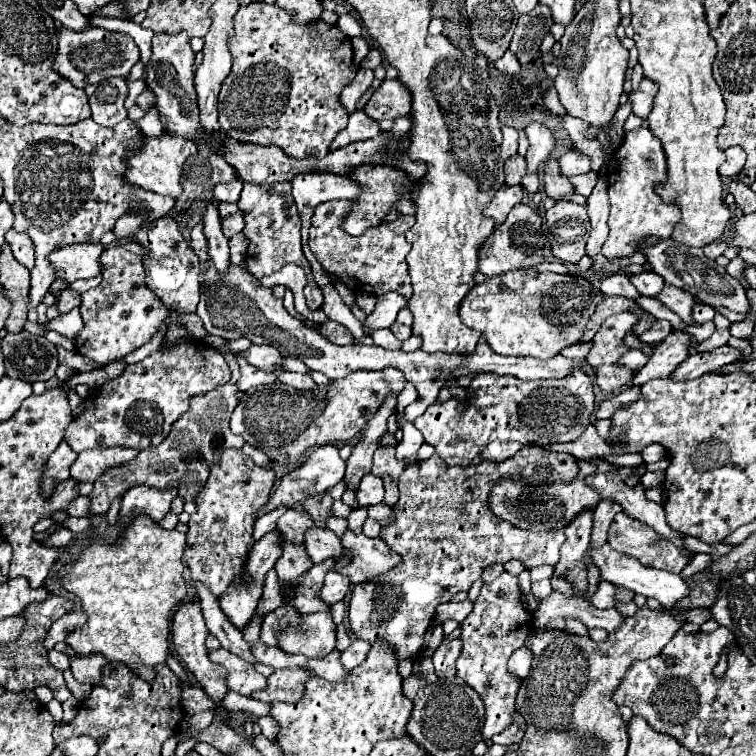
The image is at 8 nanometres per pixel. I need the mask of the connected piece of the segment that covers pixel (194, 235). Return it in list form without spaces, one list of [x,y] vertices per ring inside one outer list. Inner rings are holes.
[[[195,225],[191,231],[191,247],[193,251],[199,255],[201,265],[207,265],[209,255],[207,255],[207,241],[205,241],[205,233],[203,233],[203,225]]]

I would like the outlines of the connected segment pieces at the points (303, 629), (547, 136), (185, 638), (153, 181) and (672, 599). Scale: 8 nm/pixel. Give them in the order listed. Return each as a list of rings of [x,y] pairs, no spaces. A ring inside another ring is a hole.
[[[329,611],[303,615],[301,627],[287,629],[279,645],[287,653],[301,653],[309,659],[323,659],[335,649],[337,625],[331,619]]]
[[[533,121],[527,125],[525,129],[527,137],[529,137],[529,149],[527,149],[527,175],[521,179],[521,185],[533,195],[539,189],[539,177],[537,177],[537,169],[541,163],[545,163],[553,149],[555,149],[555,135],[541,123]]]
[[[183,603],[177,613],[173,615],[173,645],[177,655],[181,657],[181,661],[185,663],[187,671],[195,675],[195,679],[203,685],[205,693],[213,699],[213,701],[221,701],[223,695],[227,693],[227,685],[225,685],[225,669],[221,665],[215,665],[213,661],[209,661],[209,651],[205,647],[205,637],[209,635],[199,603]]]
[[[163,135],[163,137],[155,137],[155,139],[145,139],[145,147],[129,161],[127,167],[127,181],[133,185],[139,185],[143,189],[149,189],[153,193],[163,193],[163,195],[171,195],[171,197],[179,197],[181,195],[181,181],[183,181],[183,167],[185,161],[197,153],[197,143],[185,137],[177,137],[177,135]]]
[[[609,545],[599,547],[599,549],[591,549],[591,561],[599,567],[603,581],[609,581],[609,583],[613,583],[613,585],[631,589],[631,591],[635,591],[637,595],[653,597],[653,599],[657,599],[663,607],[673,607],[673,605],[677,605],[679,601],[683,601],[685,597],[689,597],[689,585],[687,585],[679,575],[673,575],[673,573],[669,573],[669,571],[659,571],[659,569],[653,569],[653,567],[645,567],[645,565],[641,565],[637,559],[613,551]]]

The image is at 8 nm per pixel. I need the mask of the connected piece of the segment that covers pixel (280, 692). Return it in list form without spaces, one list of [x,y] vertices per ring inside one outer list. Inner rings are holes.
[[[277,669],[269,679],[269,687],[265,691],[257,691],[251,697],[275,703],[275,701],[299,701],[305,695],[305,681],[309,681],[311,675],[307,669]]]

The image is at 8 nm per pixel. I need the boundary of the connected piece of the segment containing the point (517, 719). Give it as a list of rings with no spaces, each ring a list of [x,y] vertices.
[[[515,713],[513,715],[513,723],[505,731],[501,731],[497,737],[493,737],[493,743],[499,743],[499,745],[521,743],[523,733],[525,733],[525,717],[519,715],[519,713]]]

